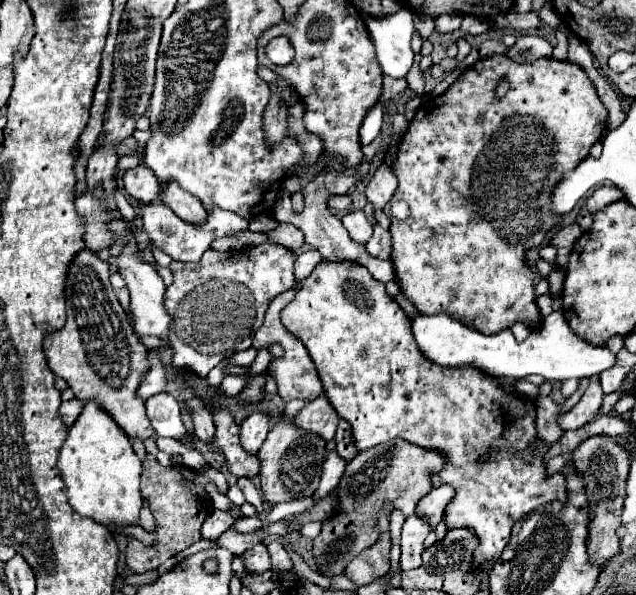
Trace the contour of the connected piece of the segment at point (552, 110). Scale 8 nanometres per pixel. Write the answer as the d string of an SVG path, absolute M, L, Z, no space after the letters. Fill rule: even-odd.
M503 55L479 59L473 67L465 69L465 73L459 77L459 81L453 83L443 95L431 97L429 101L425 101L421 105L421 109L417 109L413 121L409 123L407 133L399 141L397 155L395 155L393 165L391 165L391 171L397 177L399 185L397 185L393 199L383 207L383 211L387 215L391 215L389 209L391 209L393 201L403 199L411 207L411 215L405 221L391 219L389 231L393 237L391 261L397 269L395 279L397 279L401 291L407 295L407 299L417 307L417 311L421 315L449 313L449 315L461 319L463 323L467 323L469 327L475 327L481 333L497 333L497 331L509 329L517 321L531 323L533 327L537 327L541 323L541 315L539 315L539 309L535 305L535 293L533 293L535 273L527 267L525 255L529 249L537 249L543 243L547 231L559 221L559 217L549 211L549 203L551 203L551 195L553 195L555 185L559 183L559 179L563 177L565 171L571 171L577 163L581 163L581 159L585 159L589 155L589 149L593 147L595 141L599 141L599 137L603 135L605 129L607 129L607 109L603 107L603 103L595 91L593 81L585 75L585 71L579 65L553 58L542 58L533 61L533 63L515 63ZM501 79L509 81L509 91L503 99L497 99L495 89L497 89Z

